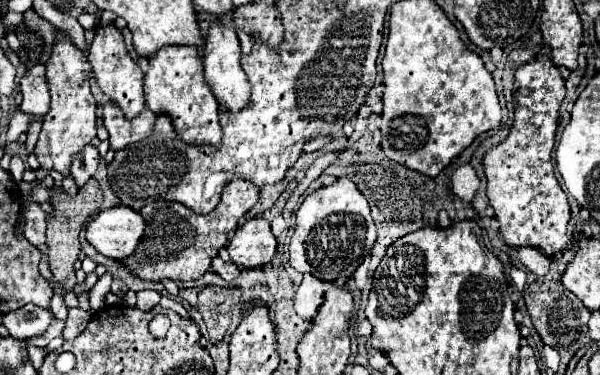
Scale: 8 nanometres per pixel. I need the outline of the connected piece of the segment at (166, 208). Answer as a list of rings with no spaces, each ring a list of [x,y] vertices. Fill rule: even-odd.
[[[234,178],[226,184],[220,204],[210,214],[190,212],[184,204],[178,202],[152,202],[140,210],[146,220],[146,232],[138,244],[134,256],[122,260],[124,270],[134,274],[144,282],[162,282],[162,280],[198,280],[208,268],[218,250],[226,246],[230,230],[238,226],[238,220],[258,202],[258,186],[248,180]]]

